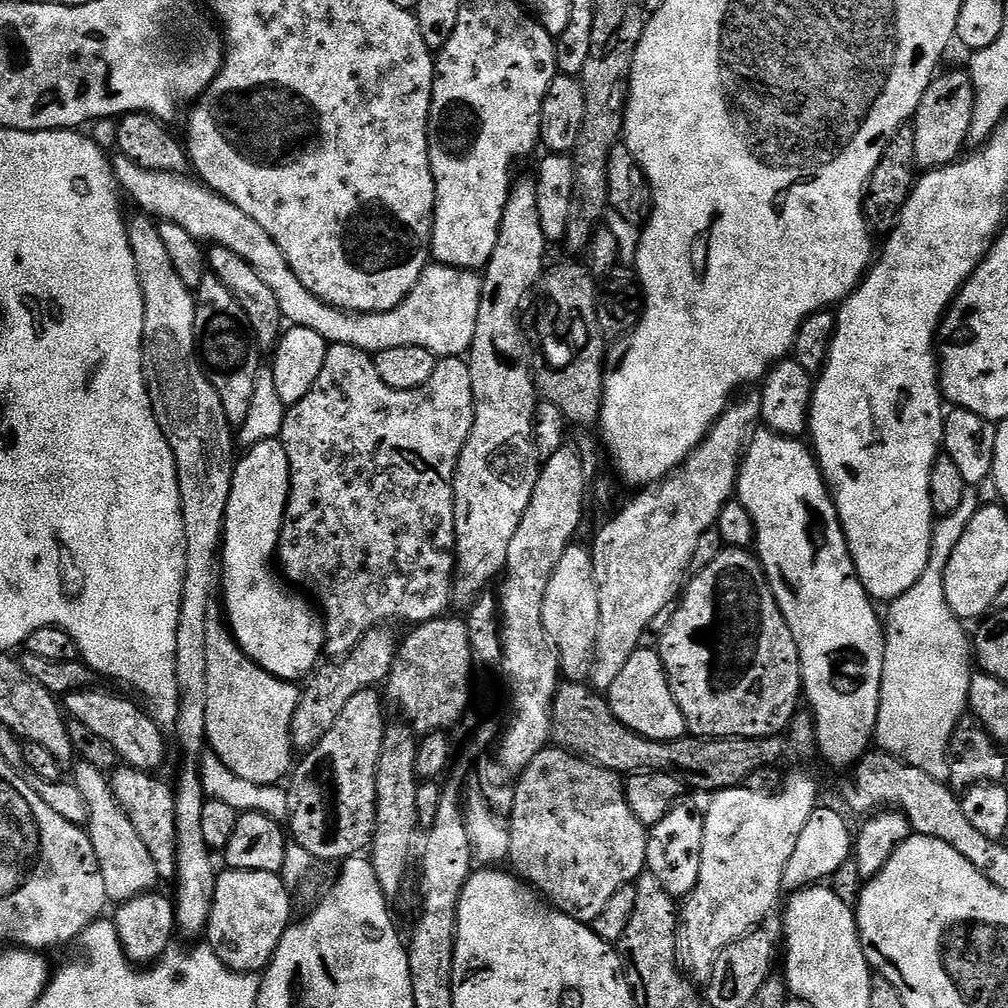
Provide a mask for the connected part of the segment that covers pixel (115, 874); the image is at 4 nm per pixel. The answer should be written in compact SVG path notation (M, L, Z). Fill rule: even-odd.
M104 786L91 793L88 808L90 817L86 831L106 882L109 901L123 902L153 891L161 879L154 858L150 856L150 850L146 850L146 842L142 842L138 830L134 830L134 822L118 803L111 787Z

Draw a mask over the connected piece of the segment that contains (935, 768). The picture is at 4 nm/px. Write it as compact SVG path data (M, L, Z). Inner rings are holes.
M969 490L966 498L962 498L962 506L958 506L958 510L954 510L954 514L939 517L935 521L932 529L932 553L926 562L926 570L922 570L922 578L918 578L918 582L914 582L914 586L910 586L910 590L906 590L906 594L902 594L897 600L891 601L887 605L888 616L886 612L886 631L884 633L884 661L882 662L882 690L880 691L880 710L878 712L878 722L876 723L875 743L879 745L885 752L889 752L892 756L897 756L899 760L904 760L910 766L918 766L918 770L926 770L926 774L930 774L930 778L935 780L947 781L948 766L950 763L950 749L952 747L952 735L958 726L960 717L965 715L968 708L968 691L970 690L970 682L974 675L974 652L970 647L970 636L964 633L965 625L951 612L950 606L946 600L946 568L950 563L950 556L954 552L954 548L961 541L962 534L966 531L966 526L970 525L970 520L974 518L978 509L976 502L976 492Z

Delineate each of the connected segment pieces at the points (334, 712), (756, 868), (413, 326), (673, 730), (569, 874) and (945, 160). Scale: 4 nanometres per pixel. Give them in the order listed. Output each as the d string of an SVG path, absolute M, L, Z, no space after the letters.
M388 626L370 629L348 651L348 655L337 663L340 664L337 668L321 667L303 685L300 704L297 706L292 722L291 735L294 737L294 744L297 749L311 750L315 748L316 743L323 736L326 736L328 732L333 731L339 725L340 715L346 710L348 704L357 699L356 695L359 692L364 692L367 688L374 687L375 684L383 685L387 681L388 674L398 655L398 640L396 644L396 636L391 632L392 630Z
M796 772L792 777L783 781L782 787L778 792L771 794L754 794L754 790L746 787L739 788L723 788L711 797L712 800L708 804L708 808L703 809L704 813L704 833L702 834L702 862L698 866L698 882L694 886L694 890L688 896L683 897L682 907L678 912L678 940L682 945L682 964L686 969L687 975L696 982L706 982L712 973L714 962L718 962L718 954L722 954L722 950L726 950L726 946L730 946L730 942L738 942L738 938L742 938L750 931L759 929L760 924L772 912L772 907L776 904L776 899L782 896L782 874L786 867L786 862L790 859L790 854L794 851L794 846L798 843L799 835L806 827L806 822L810 821L810 816L818 807L816 795L820 792L820 788L816 785L816 780L812 776L807 776L804 772Z
M116 154L111 157L112 171L121 189L128 191L141 213L157 221L174 222L182 226L195 240L205 246L234 250L238 258L246 258L256 273L274 290L278 306L289 325L306 330L315 330L329 344L345 344L358 350L375 354L382 350L394 350L398 346L422 346L437 358L463 357L474 342L474 326L478 326L478 302L480 301L481 277L466 268L451 268L445 264L429 263L422 270L414 290L394 310L389 312L344 312L340 308L322 302L294 274L286 262L282 250L246 214L238 210L234 202L212 191L207 184L188 174L159 172L138 166L128 156Z
M641 646L622 666L622 674L614 678L614 686L606 690L608 705L618 720L630 730L651 740L681 740L688 732L688 723L668 685L668 675L655 647Z
M549 746L532 759L532 764L524 769L519 780L520 785L515 785L511 801L512 837L508 851L508 860L516 867L515 875L531 885L557 912L591 922L602 914L613 894L645 872L648 862L649 829L630 808L621 773L611 772L559 746Z
M971 71L943 72L932 77L930 86L926 86L926 94L922 94L922 102L918 102L918 110L910 121L910 131L914 134L916 168L924 172L956 163L965 151L964 143L969 143L970 140L975 98Z

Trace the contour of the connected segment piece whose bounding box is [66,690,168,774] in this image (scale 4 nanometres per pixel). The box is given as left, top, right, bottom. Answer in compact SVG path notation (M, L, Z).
M85 690L68 695L66 708L71 719L90 726L90 730L94 730L94 734L109 743L115 755L125 765L149 774L155 773L157 771L155 768L162 767L164 759L168 756L168 744L164 741L165 733L160 725L143 707L140 709L138 705L131 704L130 701L123 700L120 696L111 696L108 692L96 691Z

